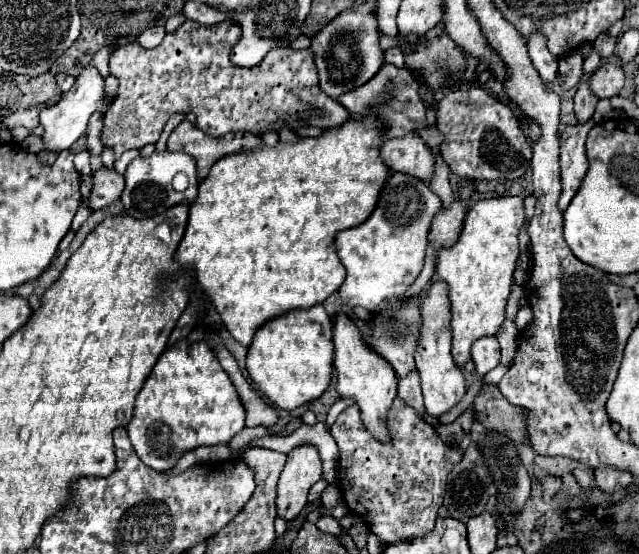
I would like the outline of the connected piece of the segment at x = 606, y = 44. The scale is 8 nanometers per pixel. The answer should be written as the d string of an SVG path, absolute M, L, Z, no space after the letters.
M602 32L596 40L594 40L594 50L602 56L602 58L608 58L612 52L614 52L614 46L616 46L616 40L610 38L606 32Z

